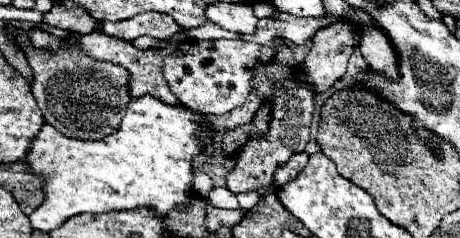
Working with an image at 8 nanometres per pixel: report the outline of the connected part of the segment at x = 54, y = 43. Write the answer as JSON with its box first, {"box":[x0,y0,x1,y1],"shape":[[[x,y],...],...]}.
{"box":[30,29,62,49],"shape":[[[32,29],[30,37],[32,37],[32,43],[36,47],[54,47],[54,49],[58,49],[60,41],[62,41],[60,37],[54,37],[54,35],[50,35],[46,31],[40,31],[40,29]]]}

